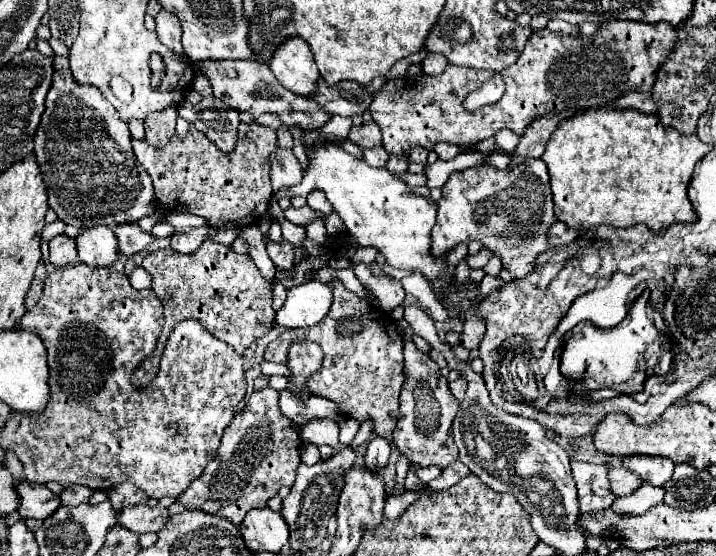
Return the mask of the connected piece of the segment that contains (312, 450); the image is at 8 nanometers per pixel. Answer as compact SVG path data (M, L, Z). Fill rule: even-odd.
M309 444L305 450L303 450L303 454L301 454L301 460L307 464L307 466L313 466L313 464L317 464L319 460L321 460L321 456L319 456L319 450L317 450L317 446L313 446L313 444Z

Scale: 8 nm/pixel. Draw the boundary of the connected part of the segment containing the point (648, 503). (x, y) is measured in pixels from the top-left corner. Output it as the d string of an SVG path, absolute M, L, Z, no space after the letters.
M641 484L641 488L637 488L637 492L625 496L625 498L617 498L611 504L611 510L627 512L627 514L645 514L649 508L653 508L661 502L663 502L663 488Z

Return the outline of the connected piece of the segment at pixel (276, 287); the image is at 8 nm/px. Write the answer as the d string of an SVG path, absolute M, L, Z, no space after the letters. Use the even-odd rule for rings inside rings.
M275 280L275 282L273 282L273 308L275 308L275 310L285 302L285 296L287 296L287 290L283 288L281 280Z

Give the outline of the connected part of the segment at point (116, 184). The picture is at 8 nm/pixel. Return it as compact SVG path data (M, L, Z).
M55 56L53 68L53 84L47 92L45 112L35 134L35 156L43 174L43 182L47 186L49 206L65 224L73 224L77 228L125 224L149 216L155 210L155 192L149 174L141 172L141 166L133 154L127 124L119 118L117 110L103 98L103 94L95 86L83 86L73 80L65 56Z

